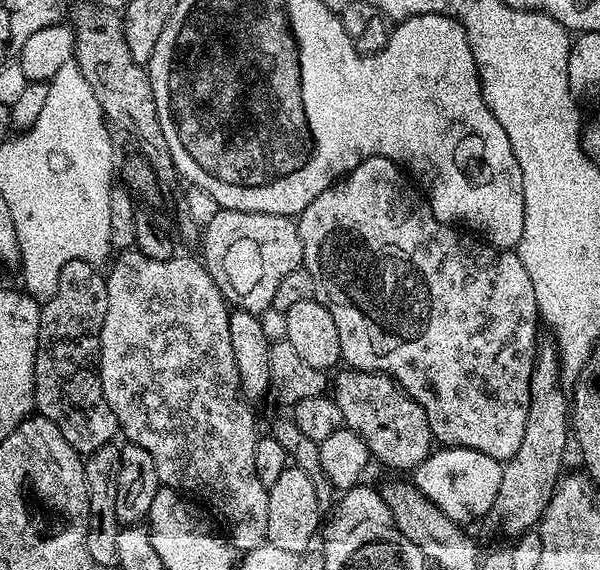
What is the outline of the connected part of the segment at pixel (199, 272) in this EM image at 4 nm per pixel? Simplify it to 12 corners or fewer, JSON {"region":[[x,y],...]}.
{"region":[[122,250],[98,373],[159,485],[266,543],[260,429],[201,259]]}

